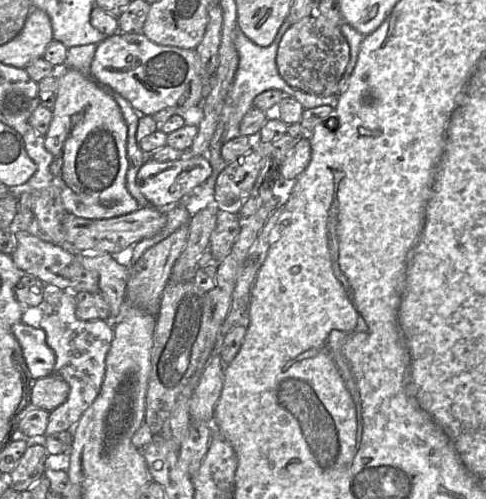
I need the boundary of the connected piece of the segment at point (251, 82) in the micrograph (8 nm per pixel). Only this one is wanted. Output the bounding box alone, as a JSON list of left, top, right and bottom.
[223,19,337,120]

